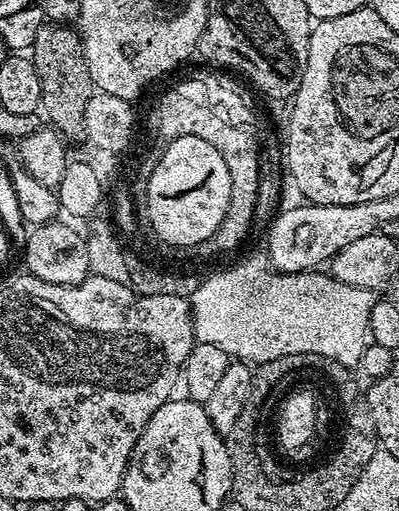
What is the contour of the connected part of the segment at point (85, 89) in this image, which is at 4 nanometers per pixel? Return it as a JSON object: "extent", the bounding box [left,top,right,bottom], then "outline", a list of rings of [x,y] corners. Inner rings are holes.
{"extent":[32,22,95,142],"outline":[[[54,22],[43,24],[42,29],[36,34],[32,49],[32,59],[36,66],[36,74],[40,74],[40,84],[42,90],[41,111],[46,112],[49,127],[53,128],[63,140],[73,142],[85,141],[86,131],[84,130],[84,110],[88,106],[88,98],[95,94],[95,86],[92,78],[88,74],[86,59],[82,53],[82,38],[73,27],[64,28],[64,25]]]}

